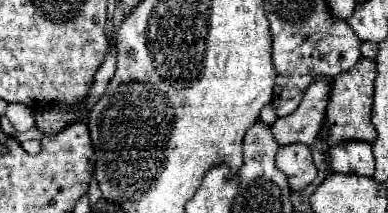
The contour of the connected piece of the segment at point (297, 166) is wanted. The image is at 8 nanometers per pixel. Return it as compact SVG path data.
M304 144L280 146L276 154L276 168L288 176L288 186L292 192L304 190L316 178L310 148Z

